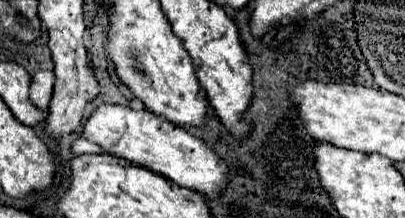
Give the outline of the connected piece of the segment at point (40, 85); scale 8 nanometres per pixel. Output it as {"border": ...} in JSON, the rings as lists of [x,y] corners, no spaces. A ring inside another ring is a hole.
{"border":[[[37,71],[33,75],[33,83],[31,83],[31,101],[41,107],[47,109],[51,95],[53,95],[53,83],[55,83],[55,75],[53,71]]]}

